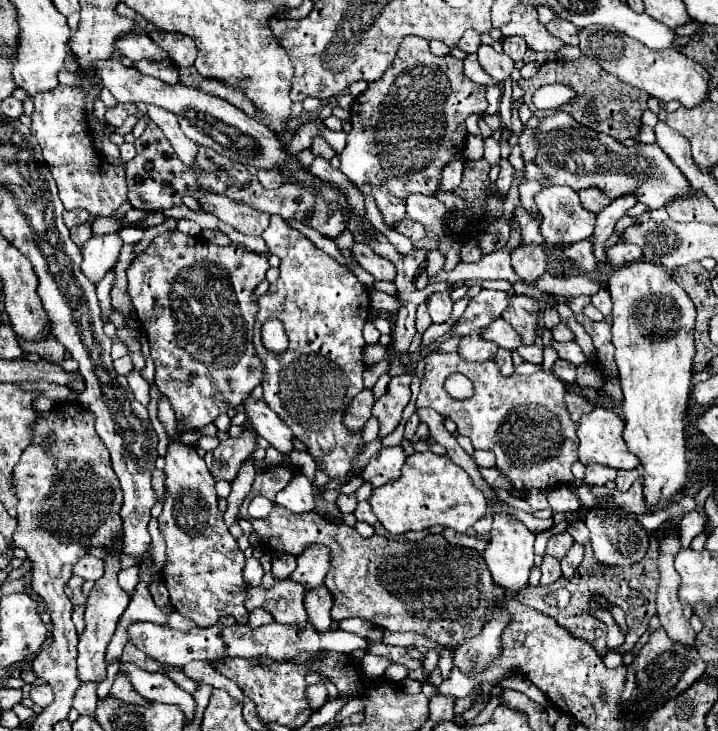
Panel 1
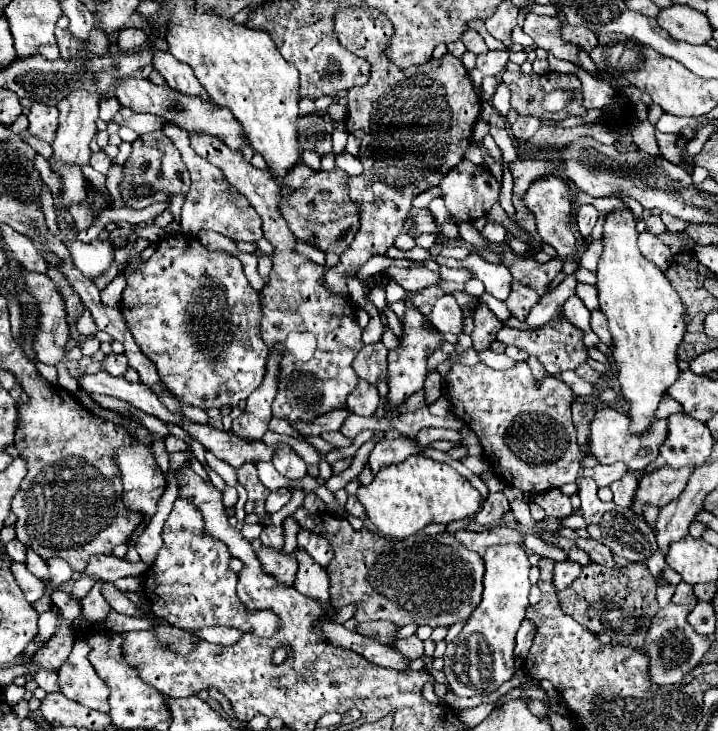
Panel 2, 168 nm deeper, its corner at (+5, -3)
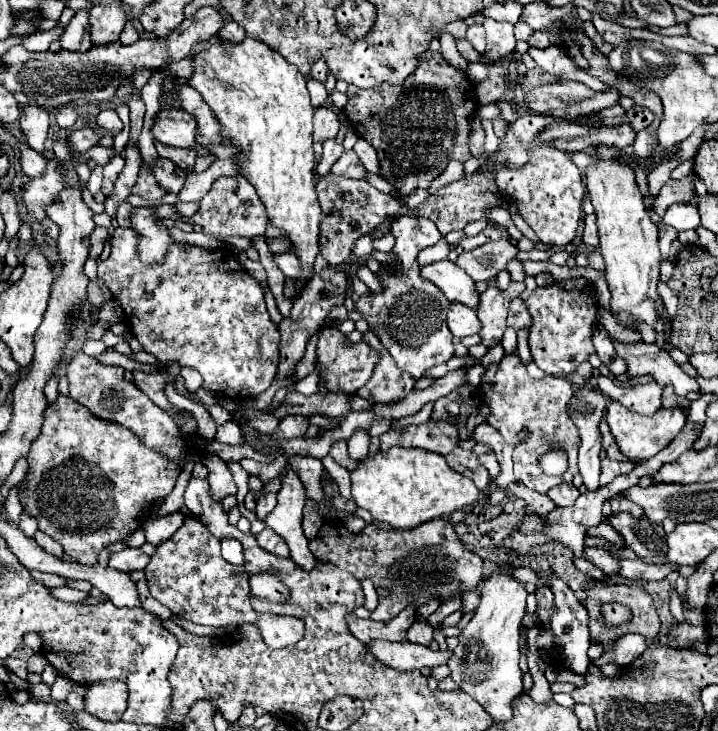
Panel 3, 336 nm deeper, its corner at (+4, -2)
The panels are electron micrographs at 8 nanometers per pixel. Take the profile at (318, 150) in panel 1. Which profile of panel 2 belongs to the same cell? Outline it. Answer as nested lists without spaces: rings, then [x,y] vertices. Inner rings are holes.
[[[319,112],[307,114],[299,120],[299,144],[303,150],[313,150],[321,156],[331,152],[333,126]]]

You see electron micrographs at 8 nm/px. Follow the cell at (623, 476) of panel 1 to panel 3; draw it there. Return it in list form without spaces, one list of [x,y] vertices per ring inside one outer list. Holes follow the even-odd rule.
[[[616,493],[616,495],[612,495],[610,505],[612,505],[612,513],[626,511],[626,513],[632,513],[634,517],[642,517],[642,515],[644,515],[644,511],[640,509],[640,505],[636,505],[634,501],[630,501],[630,499],[626,497],[626,493]]]

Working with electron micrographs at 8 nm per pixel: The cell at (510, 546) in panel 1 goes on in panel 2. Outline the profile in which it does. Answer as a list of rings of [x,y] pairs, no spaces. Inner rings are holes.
[[[519,544],[491,546],[485,556],[485,578],[483,578],[483,598],[465,622],[459,636],[447,644],[445,658],[445,678],[451,690],[459,696],[487,696],[495,692],[503,682],[511,680],[515,674],[515,634],[525,618],[525,608],[529,606],[529,568],[527,554]]]

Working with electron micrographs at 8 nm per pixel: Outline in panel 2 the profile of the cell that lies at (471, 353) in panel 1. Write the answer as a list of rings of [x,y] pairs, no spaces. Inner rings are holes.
[[[479,302],[473,310],[473,324],[475,330],[471,334],[473,338],[473,348],[479,350],[487,350],[491,346],[491,342],[495,340],[495,334],[499,332],[499,328],[503,328],[503,322],[497,320],[497,316],[487,308],[485,302]]]

